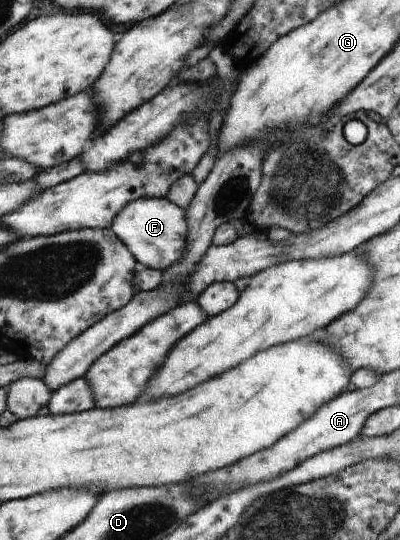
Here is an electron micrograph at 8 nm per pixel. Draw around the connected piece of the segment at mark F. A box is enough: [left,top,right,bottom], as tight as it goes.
[109,197,189,272]

